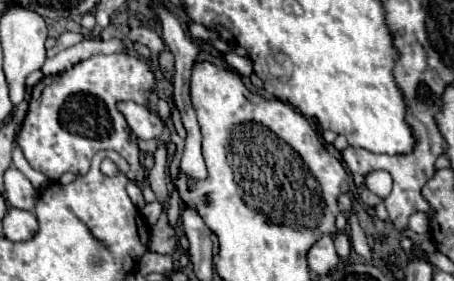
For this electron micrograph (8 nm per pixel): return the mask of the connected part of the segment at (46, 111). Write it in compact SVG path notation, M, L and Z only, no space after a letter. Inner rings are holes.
M127 53L91 55L89 59L73 65L69 71L43 77L31 91L29 111L19 133L19 145L25 159L33 165L33 169L41 171L51 181L57 181L67 171L85 175L97 151L115 149L131 165L126 176L135 183L143 183L145 169L139 163L137 135L131 133L123 113L117 109L117 103L135 101L137 105L147 107L153 87L155 75L149 69L149 63Z

